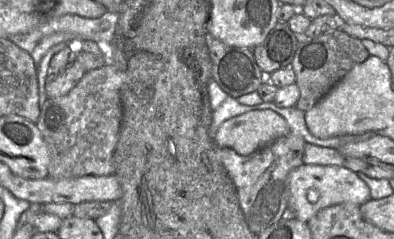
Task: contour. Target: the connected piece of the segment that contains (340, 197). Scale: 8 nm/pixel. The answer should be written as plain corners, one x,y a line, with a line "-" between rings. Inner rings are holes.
302,164
289,175
289,191
287,208
296,212
296,219
307,223
324,208
345,203
361,206
372,199
369,187
357,173
335,165

